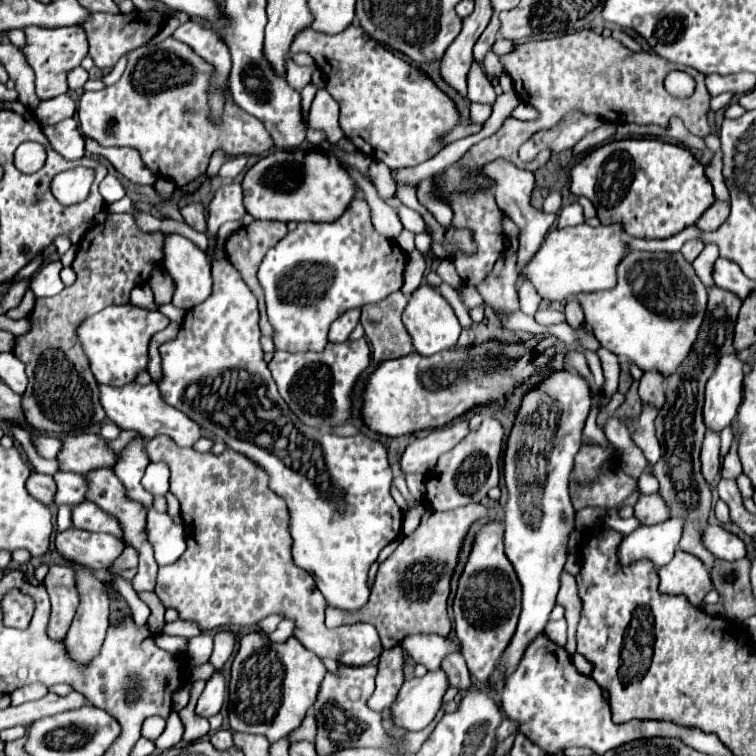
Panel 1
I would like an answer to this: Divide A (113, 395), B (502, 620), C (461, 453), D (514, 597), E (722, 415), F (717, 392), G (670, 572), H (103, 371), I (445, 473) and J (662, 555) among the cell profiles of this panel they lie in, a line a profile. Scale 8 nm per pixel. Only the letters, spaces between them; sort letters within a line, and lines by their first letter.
A
B D
C I
E F
G
H
J

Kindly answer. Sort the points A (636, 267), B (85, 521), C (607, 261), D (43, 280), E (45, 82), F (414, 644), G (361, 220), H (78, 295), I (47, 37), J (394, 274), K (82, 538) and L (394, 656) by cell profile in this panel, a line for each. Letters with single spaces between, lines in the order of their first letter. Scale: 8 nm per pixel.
A
B
C
D
E I
F
G J
H
K
L

